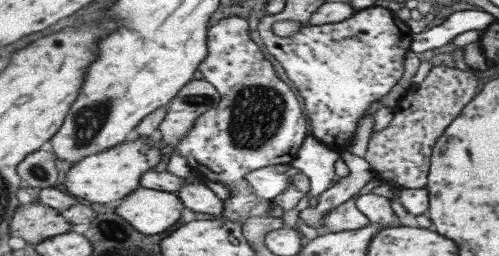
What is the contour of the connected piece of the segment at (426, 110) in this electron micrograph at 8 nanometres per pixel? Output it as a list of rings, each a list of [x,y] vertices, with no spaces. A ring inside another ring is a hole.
[[[434,67],[417,87],[410,88],[393,107],[395,117],[391,125],[370,138],[364,158],[371,163],[376,176],[400,190],[427,188],[433,147],[480,93],[480,75],[470,68],[461,71],[454,67]]]

